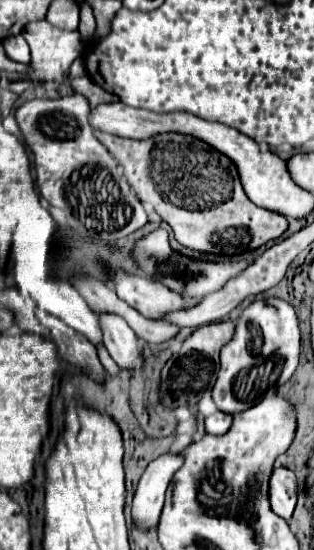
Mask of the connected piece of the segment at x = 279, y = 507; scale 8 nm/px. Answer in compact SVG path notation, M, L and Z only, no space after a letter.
M273 467L269 477L269 503L271 511L289 519L297 501L297 479L287 467Z

